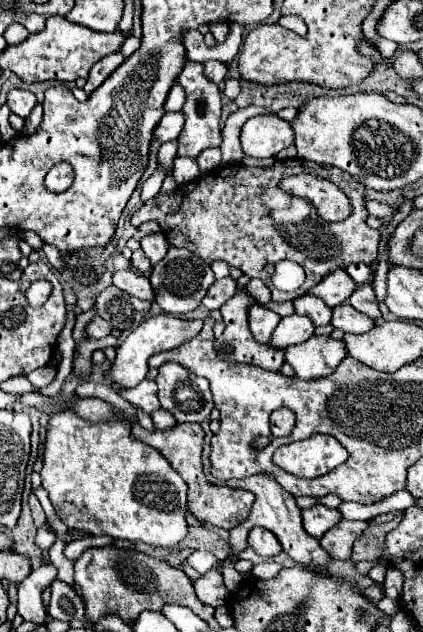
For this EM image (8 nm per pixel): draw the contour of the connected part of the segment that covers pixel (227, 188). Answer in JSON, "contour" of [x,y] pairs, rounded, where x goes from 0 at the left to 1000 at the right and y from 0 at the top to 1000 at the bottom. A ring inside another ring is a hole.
{"contour":[[[655,253],[636,266],[584,266],[565,263],[513,263],[499,272],[466,278],[456,288],[414,297],[404,307],[371,307],[338,320],[338,326],[310,342],[310,354],[324,361],[338,351],[371,351],[381,367],[395,373],[404,389],[442,392],[489,418],[527,411],[551,424],[565,424],[589,440],[617,440],[641,456],[650,478],[678,478],[716,468],[730,456],[754,449],[783,427],[820,424],[825,418],[858,415],[877,418],[891,408],[891,389],[901,380],[896,364],[863,354],[868,332],[858,326],[863,297],[820,272],[801,272],[792,263],[759,263],[740,256]],[[697,275],[745,275],[783,282],[820,313],[830,313],[835,339],[797,354],[768,354],[745,339],[735,320],[683,310],[660,297],[660,285]],[[664,411],[693,411],[716,421],[726,440],[697,462],[655,459],[626,434],[626,418],[655,418]]]}

